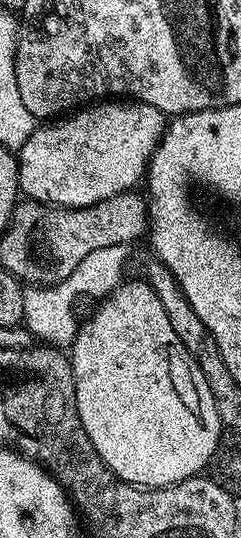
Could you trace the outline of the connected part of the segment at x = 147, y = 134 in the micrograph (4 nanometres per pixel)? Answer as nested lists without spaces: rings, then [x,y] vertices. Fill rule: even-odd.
[[[105,99],[100,103],[89,103],[68,115],[38,124],[27,143],[23,143],[16,154],[20,192],[28,200],[39,201],[42,205],[78,209],[103,199],[111,199],[111,195],[136,190],[137,184],[140,181],[142,184],[146,176],[149,160],[157,150],[161,136],[165,134],[166,124],[166,114],[147,103],[132,99]]]

